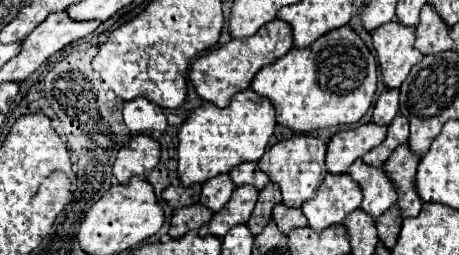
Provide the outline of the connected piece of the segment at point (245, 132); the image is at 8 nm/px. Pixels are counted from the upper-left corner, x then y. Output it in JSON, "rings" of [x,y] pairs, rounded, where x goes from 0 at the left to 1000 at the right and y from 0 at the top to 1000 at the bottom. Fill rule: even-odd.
{"rings":[[[532,349],[505,380],[505,404],[488,427],[444,404],[436,412],[392,498],[388,522],[388,702],[401,733],[418,718],[444,718],[479,678],[501,678],[523,639],[562,631],[588,553],[601,498],[597,420],[575,380],[562,380],[549,349]]]}

